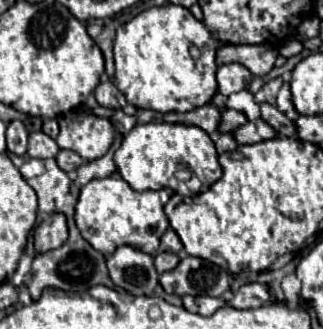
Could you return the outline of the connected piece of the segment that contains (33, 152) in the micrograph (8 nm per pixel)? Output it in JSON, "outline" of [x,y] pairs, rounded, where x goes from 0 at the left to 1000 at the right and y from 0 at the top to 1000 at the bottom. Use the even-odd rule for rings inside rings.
{"outline":[[[130,398],[93,404],[93,416],[87,416],[87,471],[93,477],[149,483],[149,477],[173,477],[180,459],[186,459],[186,447],[142,404],[130,404]]]}

